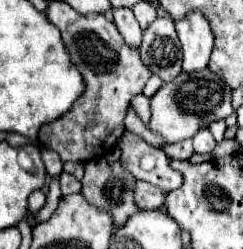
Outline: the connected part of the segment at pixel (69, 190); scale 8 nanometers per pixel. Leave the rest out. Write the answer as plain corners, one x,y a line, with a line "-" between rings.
63,172
61,174
61,192
67,196
67,194
77,194
77,192
81,192
81,182
75,178
75,176
71,176
71,174
67,174
67,172

